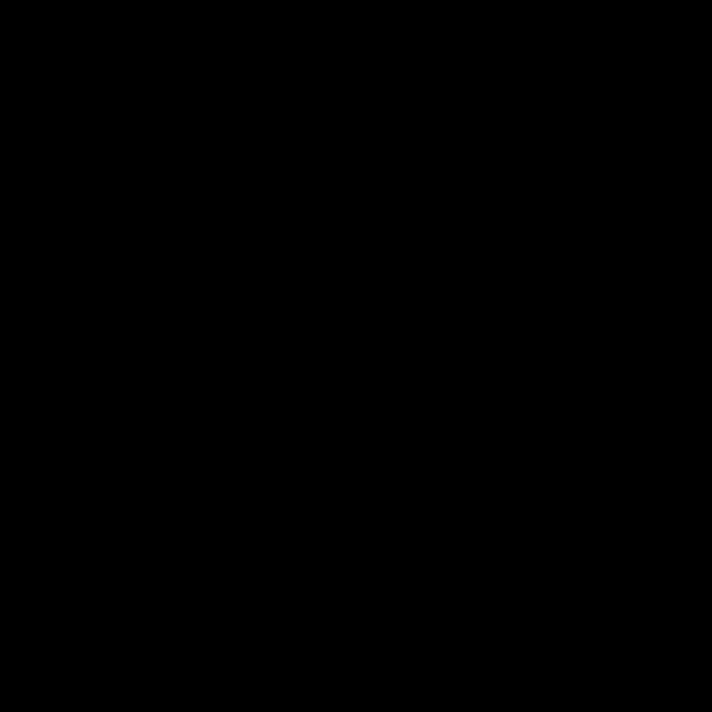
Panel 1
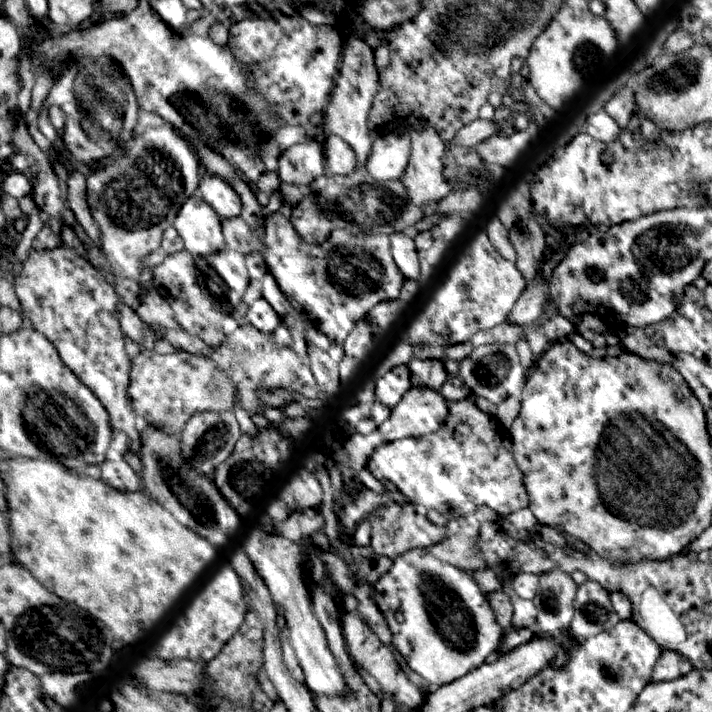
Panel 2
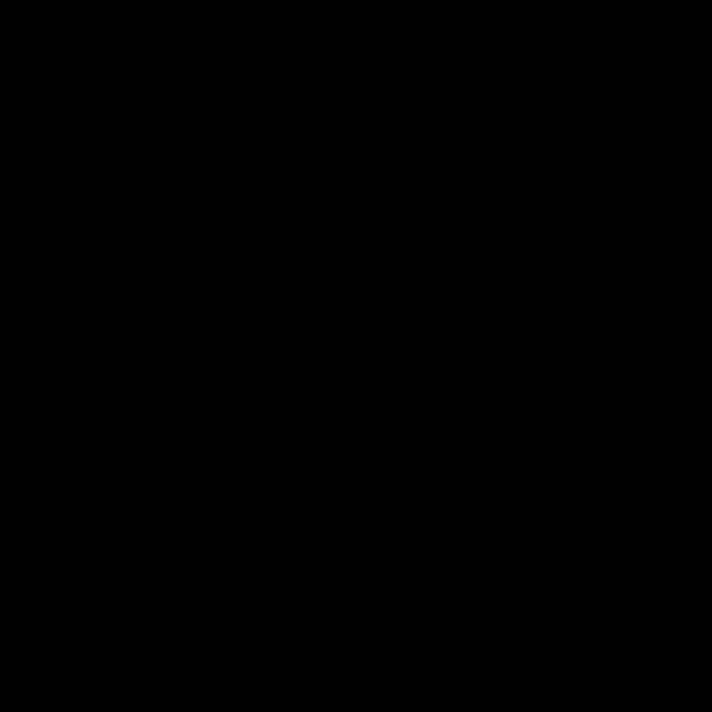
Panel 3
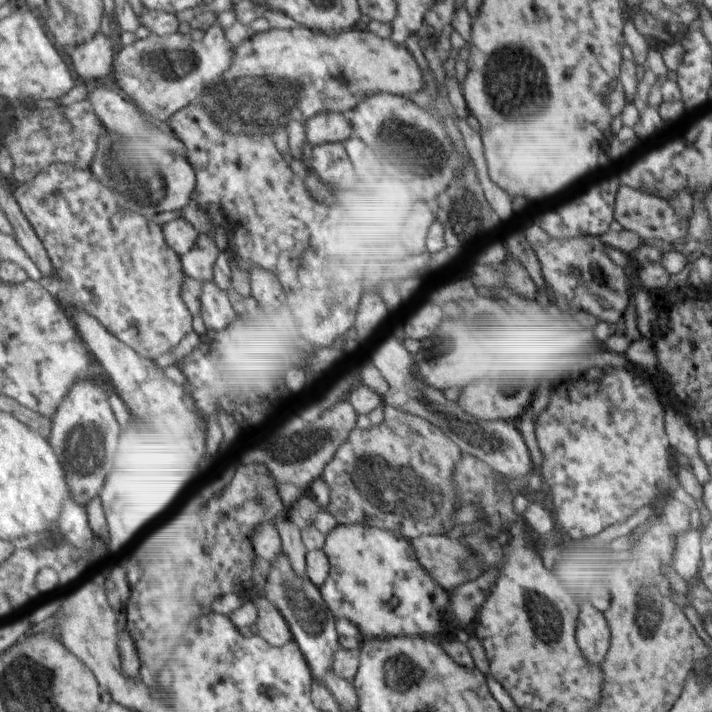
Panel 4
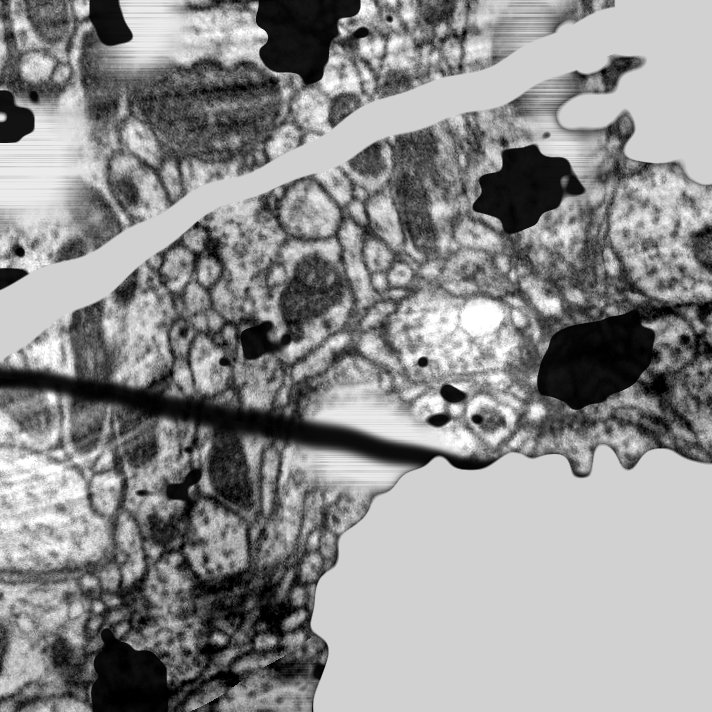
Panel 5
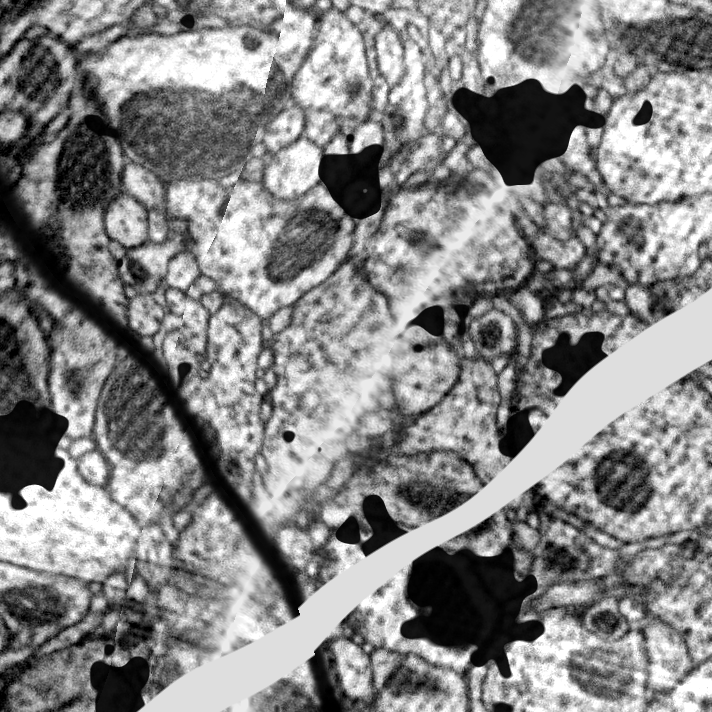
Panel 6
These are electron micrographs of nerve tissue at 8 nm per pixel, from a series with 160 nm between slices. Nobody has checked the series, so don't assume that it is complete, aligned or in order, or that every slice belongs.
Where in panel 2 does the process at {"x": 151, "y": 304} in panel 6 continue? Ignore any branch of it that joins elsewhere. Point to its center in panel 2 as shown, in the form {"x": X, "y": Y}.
{"x": 175, "y": 279}

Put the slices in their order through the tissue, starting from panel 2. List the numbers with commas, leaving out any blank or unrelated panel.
2, 6, 5, 4

